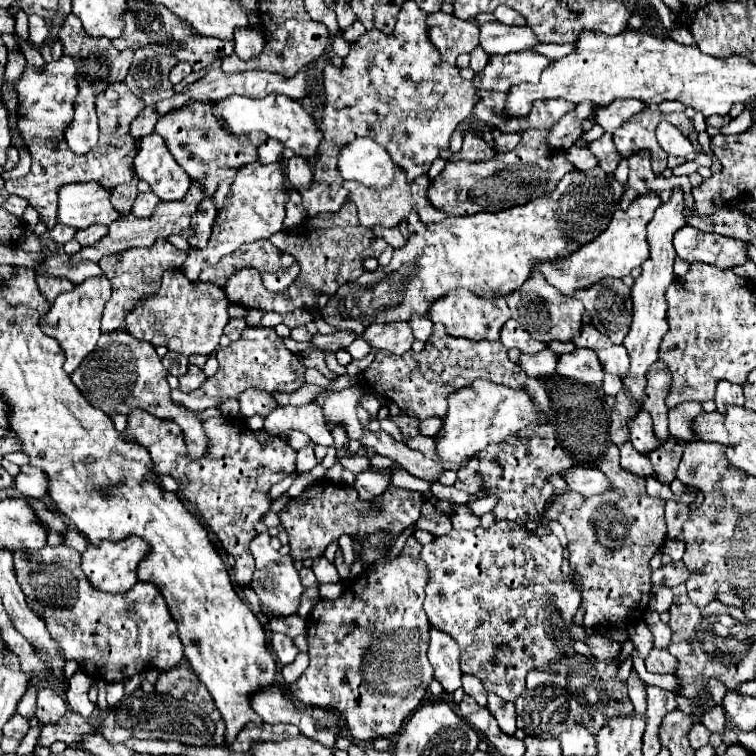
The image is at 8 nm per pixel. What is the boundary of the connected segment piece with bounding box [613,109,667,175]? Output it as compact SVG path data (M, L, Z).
M645 109L631 117L625 125L621 125L621 129L613 135L613 143L621 157L631 157L633 149L645 149L651 155L655 175L663 175L663 171L667 169L667 153L655 139L655 127L663 119L667 119L665 113L657 109Z

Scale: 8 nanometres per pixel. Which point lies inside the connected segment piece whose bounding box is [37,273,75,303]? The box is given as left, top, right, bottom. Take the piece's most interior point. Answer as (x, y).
(50, 286)

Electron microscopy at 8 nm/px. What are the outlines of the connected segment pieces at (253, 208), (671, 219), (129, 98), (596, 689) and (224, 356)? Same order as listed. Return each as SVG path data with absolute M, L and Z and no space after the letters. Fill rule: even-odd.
M259 161L243 165L235 181L229 187L229 195L225 199L225 207L217 213L213 231L209 237L209 243L205 249L187 249L187 259L183 263L183 273L191 281L197 281L201 269L213 267L223 255L235 253L241 245L253 243L259 239L269 239L273 233L283 229L285 219L285 203L287 203L287 191L285 191L285 175L281 163L273 165L261 165Z
M675 187L671 191L671 197L667 203L661 203L661 207L655 211L655 217L647 225L647 241L649 241L649 259L641 265L643 273L639 279L635 279L635 285L631 289L631 299L633 299L633 323L631 331L627 333L623 345L629 351L631 357L631 367L629 373L623 381L623 387L641 403L643 389L645 389L645 373L649 367L657 361L657 345L661 343L663 335L667 333L669 325L665 319L665 289L673 281L673 259L675 259L675 249L673 249L673 233L685 225L685 215L683 215L683 191Z
M61 57L61 61L47 63L41 71L25 65L21 77L15 81L15 91L19 97L17 117L19 133L25 147L31 153L33 165L29 175L7 181L7 191L29 201L31 207L39 211L45 225L51 229L57 221L57 189L65 183L89 183L99 181L103 187L117 187L131 183L135 177L133 159L137 155L137 141L129 133L131 123L141 115L145 103L129 91L125 83L109 85L109 89L97 97L97 115L101 137L95 149L87 155L77 155L69 151L63 139L63 129L74 115L74 102L78 93L76 65L71 57Z
M587 637L585 643L591 647L591 653L595 657L593 661L583 655L575 655L565 657L565 661L561 661L561 665L557 665L557 669L549 673L539 669L533 669L533 673L529 673L527 689L515 701L517 727L523 729L527 735L541 739L559 737L559 733L575 725L581 725L589 733L597 735L599 729L609 723L609 719L635 713L627 687L619 681L615 673L615 657L619 655L621 645L605 637Z
M245 327L239 341L229 343L229 347L217 349L215 355L219 361L219 371L213 377L207 377L201 389L195 389L191 393L183 393L179 389L171 391L171 399L177 405L183 405L199 413L205 411L207 407L219 407L229 397L237 397L237 393L243 393L247 389L263 389L267 393L275 393L275 391L295 393L305 383L305 367L295 357L295 353L291 353L285 347L283 339L273 329Z

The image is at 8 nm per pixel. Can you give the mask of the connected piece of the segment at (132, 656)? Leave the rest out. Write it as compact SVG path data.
M45 571L39 575L17 575L17 581L29 601L29 607L33 613L37 613L53 637L53 641L59 645L63 659L73 659L79 663L79 667L89 673L91 677L101 677L101 681L113 683L113 681L125 681L131 675L143 671L143 669L173 669L183 659L183 643L177 635L175 621L165 605L163 595L151 585L151 583L137 583L129 593L121 597L111 597L107 593L97 593L93 589L85 575L51 575L53 571Z

